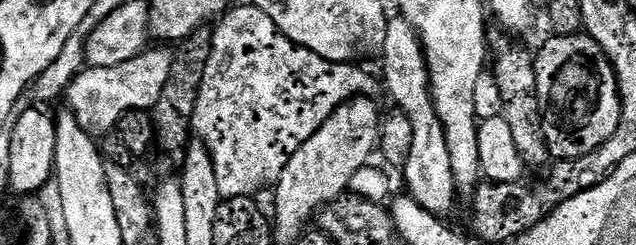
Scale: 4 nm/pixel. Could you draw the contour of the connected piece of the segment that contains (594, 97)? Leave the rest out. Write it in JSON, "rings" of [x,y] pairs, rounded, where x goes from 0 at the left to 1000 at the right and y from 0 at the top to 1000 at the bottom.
{"rings":[[[921,135],[899,147],[869,139],[840,224],[843,265],[843,392],[852,461],[852,543],[858,543],[858,592],[869,653],[907,649],[934,608],[940,608],[972,527],[975,490],[975,351],[969,343],[969,302],[962,257],[947,216],[940,167]]]}

